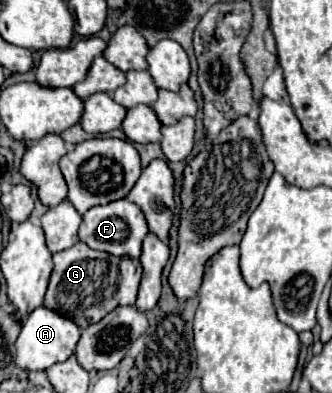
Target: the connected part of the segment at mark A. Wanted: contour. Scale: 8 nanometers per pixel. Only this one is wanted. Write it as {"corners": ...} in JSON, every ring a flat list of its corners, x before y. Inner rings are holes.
{"corners":[[46,306,36,308,22,320,22,332,16,342,16,364,24,370,46,370,56,362,64,362,74,354,74,348,80,340,80,326,72,318,64,318]]}

